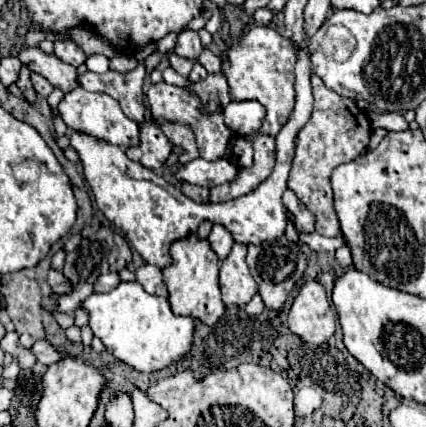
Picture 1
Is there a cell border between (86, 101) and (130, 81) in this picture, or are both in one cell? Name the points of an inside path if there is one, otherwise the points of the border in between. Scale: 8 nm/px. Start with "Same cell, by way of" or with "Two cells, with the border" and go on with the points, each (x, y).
Two cells, with the border (78, 85), (91, 92), (109, 94), (111, 98), (114, 98), (119, 103), (125, 116), (128, 116), (131, 120), (134, 120), (134, 123), (140, 125)

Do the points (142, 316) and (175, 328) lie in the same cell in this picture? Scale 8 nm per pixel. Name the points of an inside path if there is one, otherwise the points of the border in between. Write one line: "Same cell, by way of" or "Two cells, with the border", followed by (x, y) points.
Same cell, by way of (158, 323)

